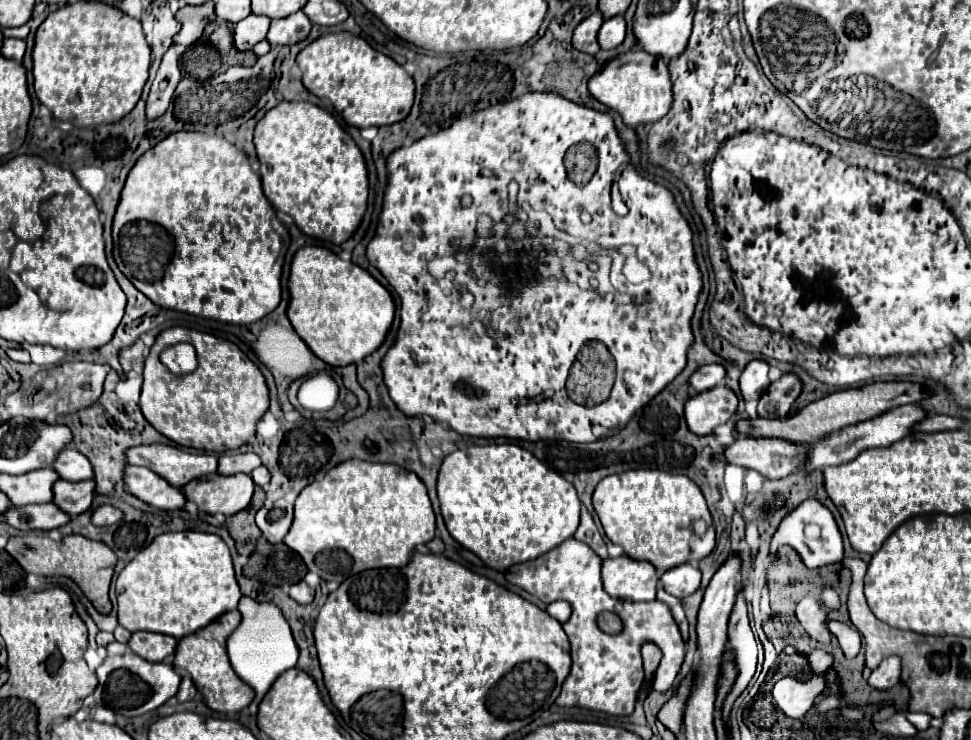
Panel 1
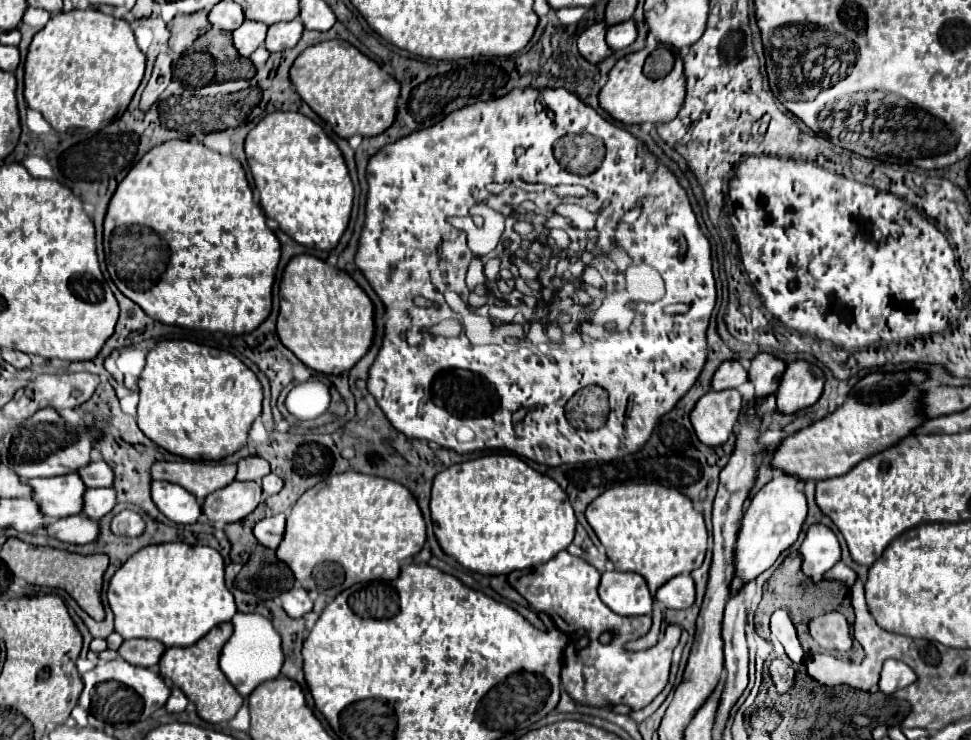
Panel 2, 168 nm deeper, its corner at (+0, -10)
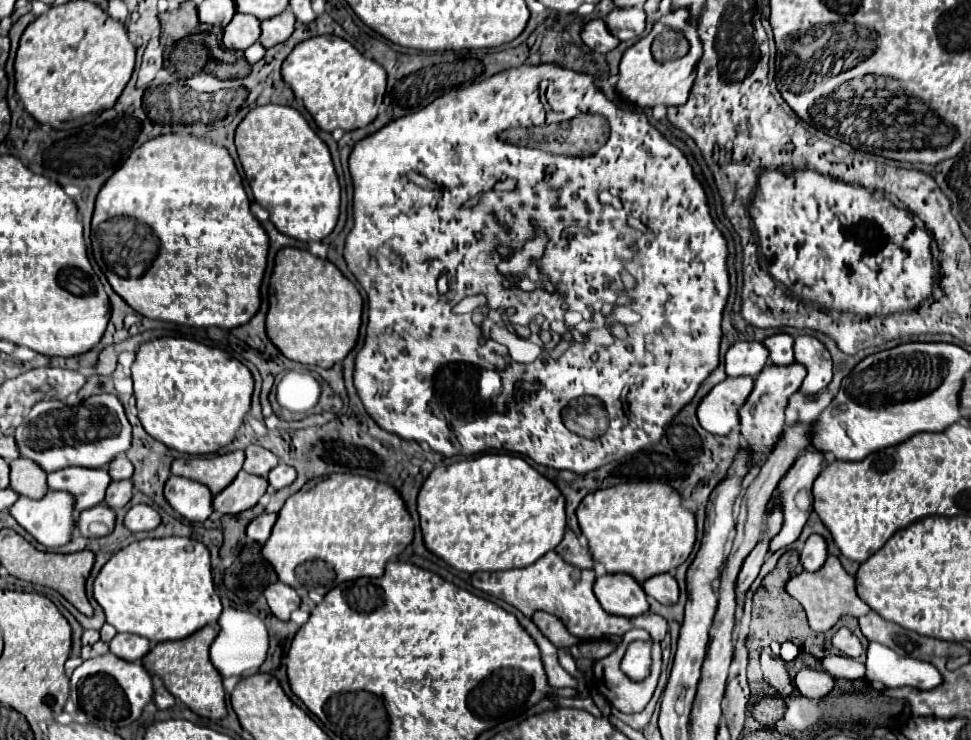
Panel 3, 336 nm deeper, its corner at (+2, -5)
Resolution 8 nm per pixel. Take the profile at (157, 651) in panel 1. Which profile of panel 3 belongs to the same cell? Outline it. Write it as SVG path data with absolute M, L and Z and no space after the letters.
M118 633L110 641L110 651L118 657L126 657L126 661L136 661L136 659L142 659L150 651L150 641L146 637Z

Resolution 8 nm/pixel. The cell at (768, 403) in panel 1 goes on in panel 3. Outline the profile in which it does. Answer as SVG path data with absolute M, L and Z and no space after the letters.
M796 337L794 339L794 361L806 367L806 377L800 387L800 393L806 397L816 395L826 389L832 381L832 359L826 347L814 337Z

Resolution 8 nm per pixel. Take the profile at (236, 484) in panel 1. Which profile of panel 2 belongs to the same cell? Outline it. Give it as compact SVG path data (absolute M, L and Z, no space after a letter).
M234 480L226 488L212 492L206 498L202 512L212 522L222 520L222 522L230 524L230 522L238 522L238 520L246 518L260 504L260 498L262 498L260 484Z

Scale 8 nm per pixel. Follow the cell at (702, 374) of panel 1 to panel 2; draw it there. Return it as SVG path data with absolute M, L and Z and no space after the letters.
M726 360L720 364L712 378L712 388L714 390L728 390L728 388L738 388L740 384L748 382L748 370L742 366L740 360Z

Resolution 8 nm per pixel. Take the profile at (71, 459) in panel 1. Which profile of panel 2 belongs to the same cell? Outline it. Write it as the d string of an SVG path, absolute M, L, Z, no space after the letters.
M94 460L92 466L88 464L82 468L80 478L88 488L102 488L102 486L112 486L112 466L108 466L104 460Z

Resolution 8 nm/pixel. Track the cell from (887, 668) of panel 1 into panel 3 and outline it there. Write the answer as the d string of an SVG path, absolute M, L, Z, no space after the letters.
M880 643L868 645L866 677L882 681L886 687L912 685L918 689L934 689L942 683L942 675L934 665L900 657L890 647Z

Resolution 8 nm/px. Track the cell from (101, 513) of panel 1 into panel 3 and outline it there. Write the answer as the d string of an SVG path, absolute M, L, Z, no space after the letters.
M144 503L130 507L128 513L126 513L126 517L124 517L124 525L126 525L132 533L152 531L152 529L158 527L158 523L160 523L158 513L156 513L152 507L144 505Z

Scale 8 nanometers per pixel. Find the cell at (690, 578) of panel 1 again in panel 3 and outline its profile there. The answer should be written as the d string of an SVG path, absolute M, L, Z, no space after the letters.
M662 573L658 577L650 577L650 581L644 581L642 587L650 597L660 601L662 605L674 605L680 597L680 587L672 573Z

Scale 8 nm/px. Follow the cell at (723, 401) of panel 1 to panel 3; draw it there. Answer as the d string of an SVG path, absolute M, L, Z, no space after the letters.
M728 377L718 383L698 405L696 415L700 425L712 435L728 435L738 429L738 409L744 405L754 379Z

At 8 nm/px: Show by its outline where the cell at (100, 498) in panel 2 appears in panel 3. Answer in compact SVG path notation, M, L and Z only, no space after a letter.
M124 479L124 481L112 481L108 485L104 503L110 509L122 509L130 499L132 499L132 485L128 479Z

